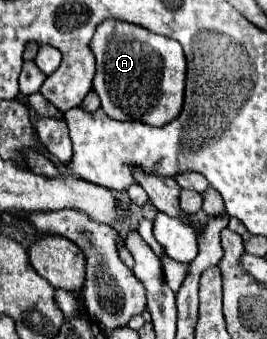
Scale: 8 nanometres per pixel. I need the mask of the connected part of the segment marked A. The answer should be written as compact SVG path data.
M106 20L92 38L96 56L96 78L92 88L102 100L104 112L114 120L140 120L150 126L164 126L182 110L186 58L182 46L166 36L156 36L142 26Z

